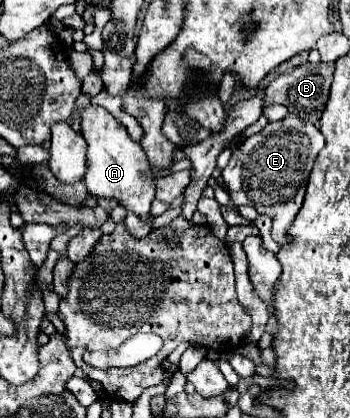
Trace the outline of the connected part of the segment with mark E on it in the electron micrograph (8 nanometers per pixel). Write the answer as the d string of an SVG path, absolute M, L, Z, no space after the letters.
M287 115L277 123L267 123L263 131L247 137L243 145L233 153L227 167L221 171L233 203L237 207L251 205L259 215L271 217L271 235L281 245L287 243L287 231L303 205L307 179L323 145L325 139L313 123L295 115Z

